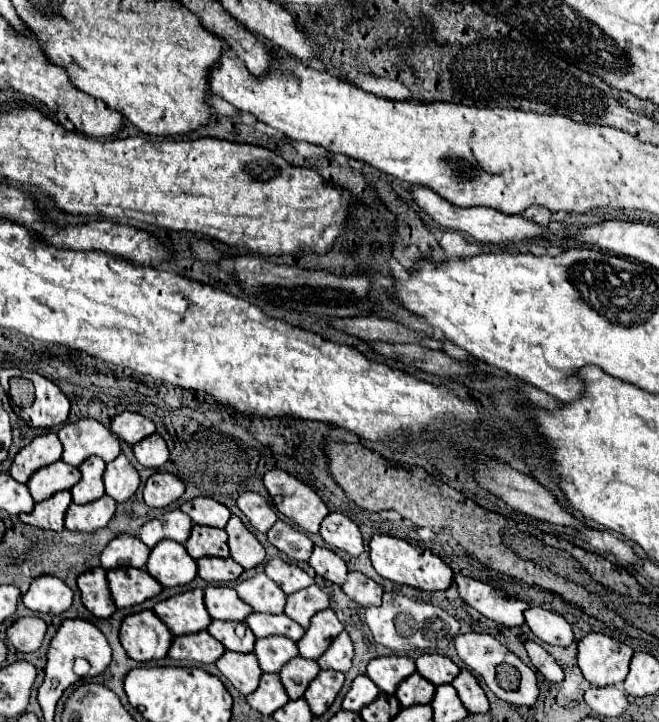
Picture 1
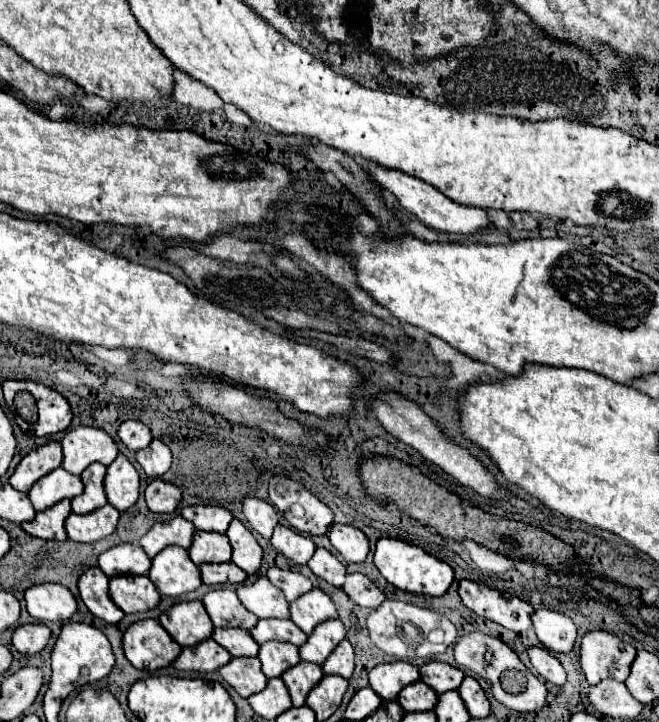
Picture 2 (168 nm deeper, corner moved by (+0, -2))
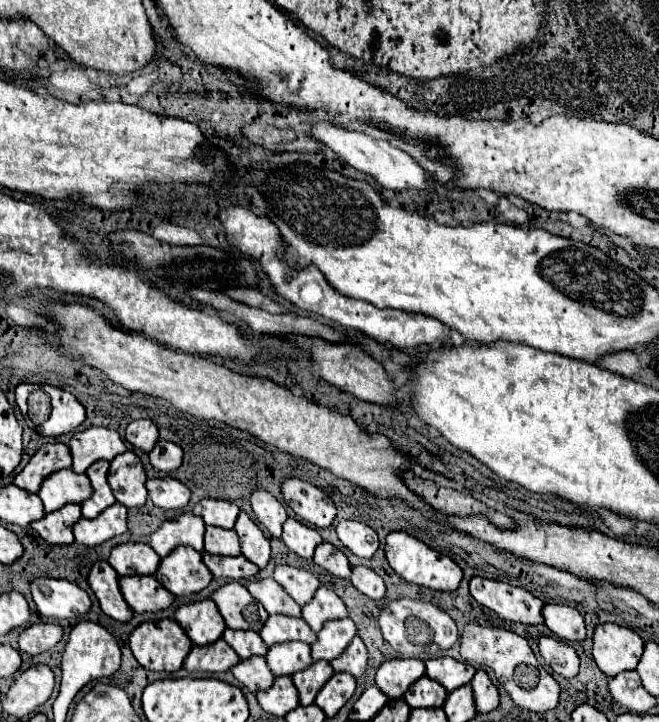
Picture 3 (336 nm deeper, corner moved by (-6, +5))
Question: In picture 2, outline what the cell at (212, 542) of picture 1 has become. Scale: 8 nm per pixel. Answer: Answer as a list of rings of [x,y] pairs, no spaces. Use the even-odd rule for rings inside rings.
[[[195,531],[189,555],[195,565],[227,563],[227,561],[231,561],[231,545],[229,545],[229,539],[225,533]]]

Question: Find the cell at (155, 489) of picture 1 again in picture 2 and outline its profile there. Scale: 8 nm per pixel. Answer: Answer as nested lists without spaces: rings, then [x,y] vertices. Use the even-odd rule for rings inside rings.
[[[155,479],[145,489],[145,501],[153,513],[173,513],[181,501],[181,489],[169,481]]]

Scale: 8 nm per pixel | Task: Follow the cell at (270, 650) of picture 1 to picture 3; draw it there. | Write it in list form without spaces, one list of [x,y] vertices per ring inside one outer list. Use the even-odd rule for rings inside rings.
[[[305,642],[275,644],[269,648],[265,660],[275,676],[293,676],[313,664],[311,650]]]

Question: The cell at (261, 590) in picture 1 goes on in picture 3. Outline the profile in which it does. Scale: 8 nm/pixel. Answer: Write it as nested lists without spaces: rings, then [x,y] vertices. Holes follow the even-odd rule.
[[[251,580],[247,582],[247,590],[255,600],[259,600],[269,614],[285,614],[285,616],[301,616],[301,606],[273,580]]]

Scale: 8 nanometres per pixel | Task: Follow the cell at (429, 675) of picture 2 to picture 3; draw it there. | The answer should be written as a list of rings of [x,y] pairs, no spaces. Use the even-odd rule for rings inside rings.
[[[441,656],[441,658],[431,658],[425,662],[425,668],[427,668],[427,676],[435,682],[439,682],[441,686],[445,686],[447,692],[453,692],[457,690],[459,686],[465,686],[471,682],[471,678],[475,676],[475,668],[465,664],[465,662],[459,662],[455,658],[449,658],[449,656]]]

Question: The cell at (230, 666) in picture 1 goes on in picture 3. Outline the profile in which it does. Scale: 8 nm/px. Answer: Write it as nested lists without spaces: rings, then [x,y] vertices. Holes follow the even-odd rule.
[[[253,656],[253,658],[241,660],[237,666],[231,668],[231,672],[251,692],[269,690],[273,686],[273,680],[275,680],[275,676],[269,670],[265,658],[261,658],[261,656]]]

